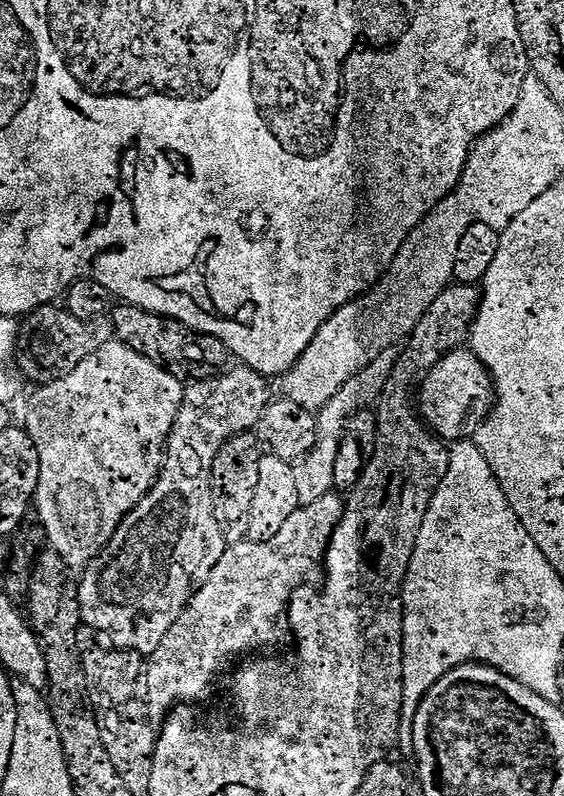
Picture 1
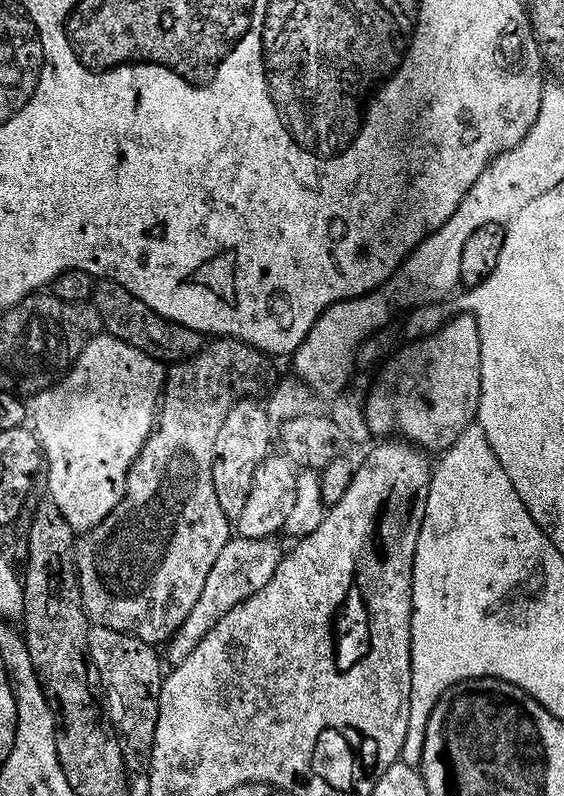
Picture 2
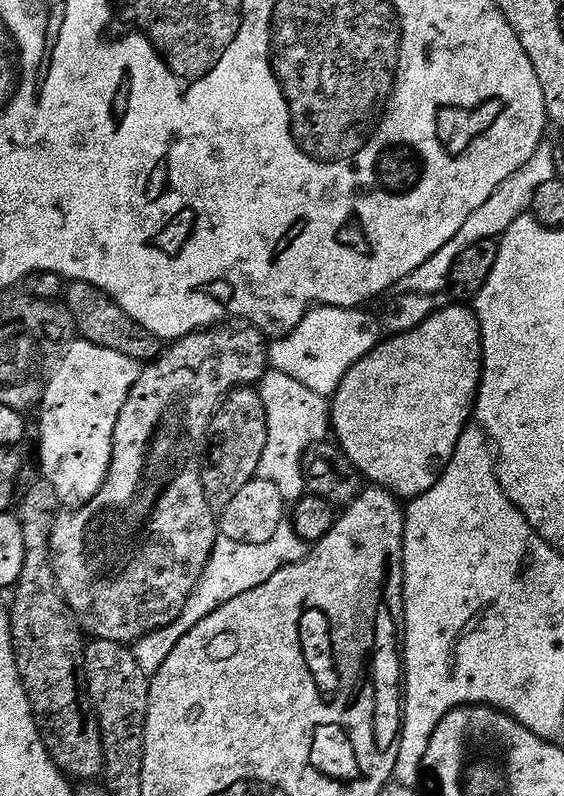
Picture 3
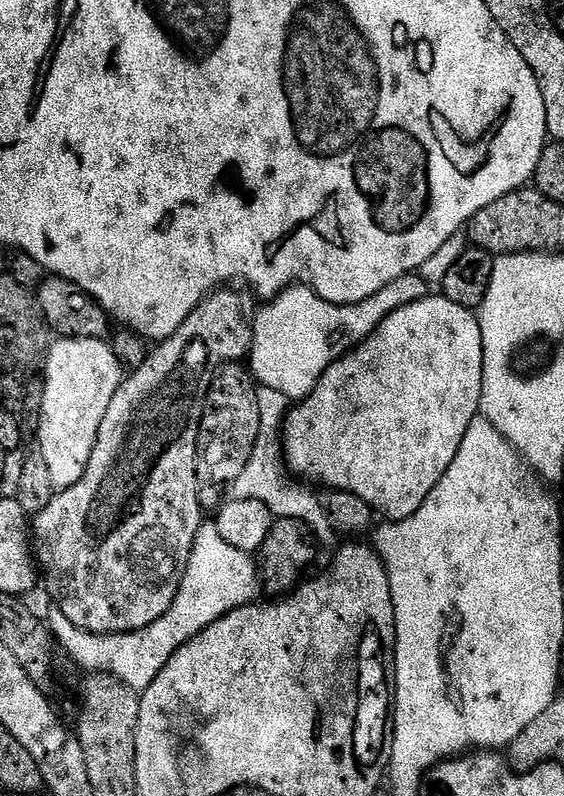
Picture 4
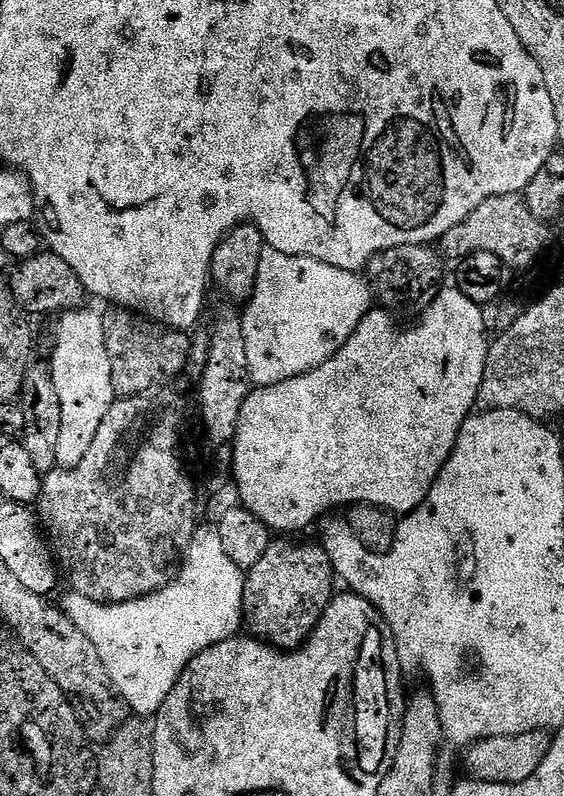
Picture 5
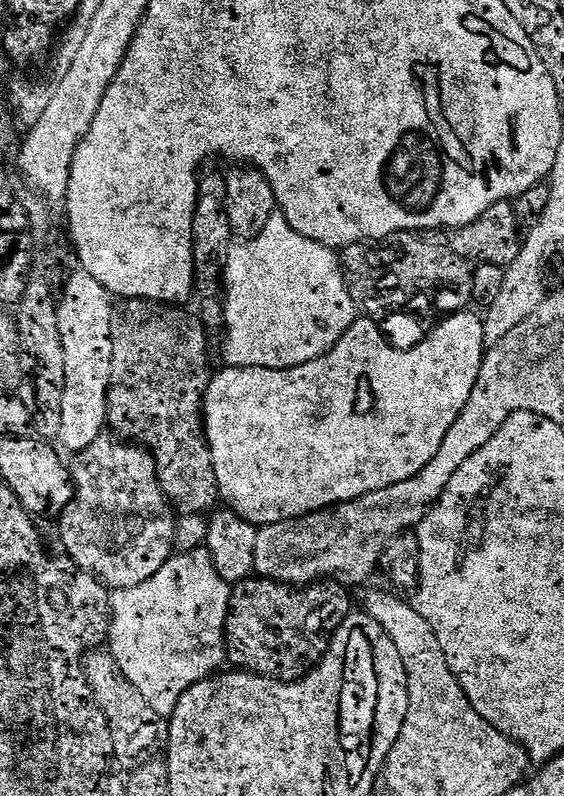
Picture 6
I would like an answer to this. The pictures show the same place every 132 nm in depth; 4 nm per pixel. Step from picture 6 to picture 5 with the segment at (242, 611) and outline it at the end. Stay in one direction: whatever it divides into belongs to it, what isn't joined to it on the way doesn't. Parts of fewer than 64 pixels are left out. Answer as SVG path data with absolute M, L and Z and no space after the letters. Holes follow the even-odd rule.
M269 543L266 554L246 572L243 627L255 639L273 648L299 649L332 601L332 580L332 559L323 547L292 549Z

